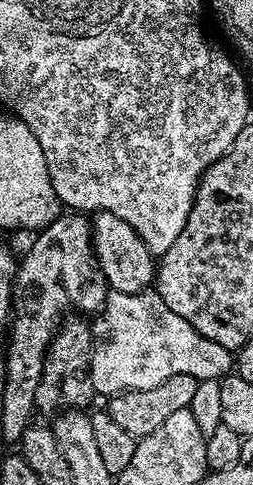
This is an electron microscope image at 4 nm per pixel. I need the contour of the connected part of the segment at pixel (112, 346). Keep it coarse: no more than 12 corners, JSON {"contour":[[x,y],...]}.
{"contour":[[156,290],[111,291],[92,324],[99,397],[219,379],[231,349]]}

